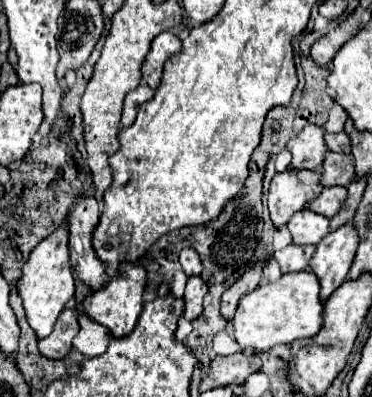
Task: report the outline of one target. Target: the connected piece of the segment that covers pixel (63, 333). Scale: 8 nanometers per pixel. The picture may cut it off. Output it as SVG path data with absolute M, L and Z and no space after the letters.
M64 309L54 325L54 331L38 341L38 349L48 359L64 359L72 349L72 339L78 333L78 313L74 309Z

